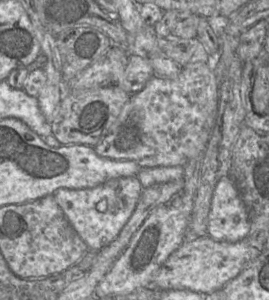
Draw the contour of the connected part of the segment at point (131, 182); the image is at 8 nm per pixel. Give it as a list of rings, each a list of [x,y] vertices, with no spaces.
[[[131,176],[111,179],[94,188],[60,188],[53,197],[89,251],[98,252],[118,236],[135,210],[142,191],[137,176]]]

